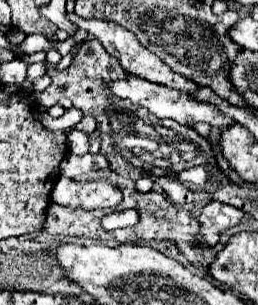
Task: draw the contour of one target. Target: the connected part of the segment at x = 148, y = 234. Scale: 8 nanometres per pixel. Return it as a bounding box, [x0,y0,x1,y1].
[137,191,215,269]

